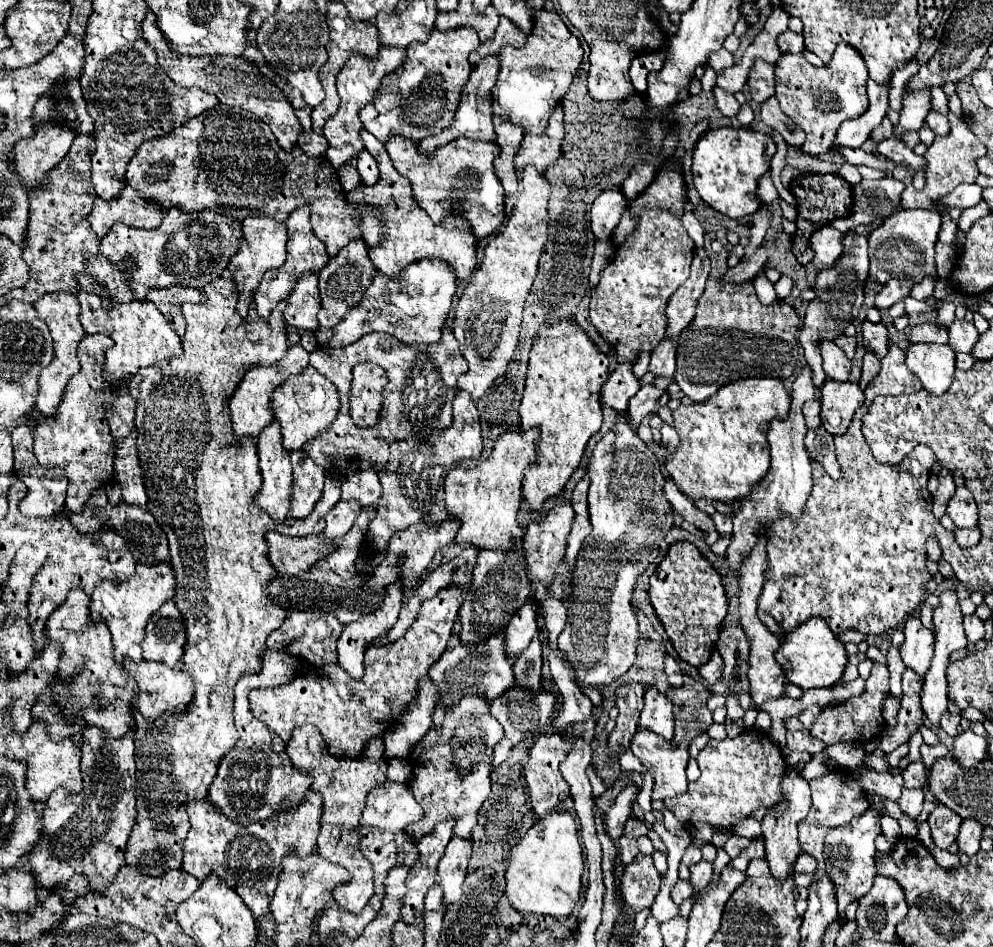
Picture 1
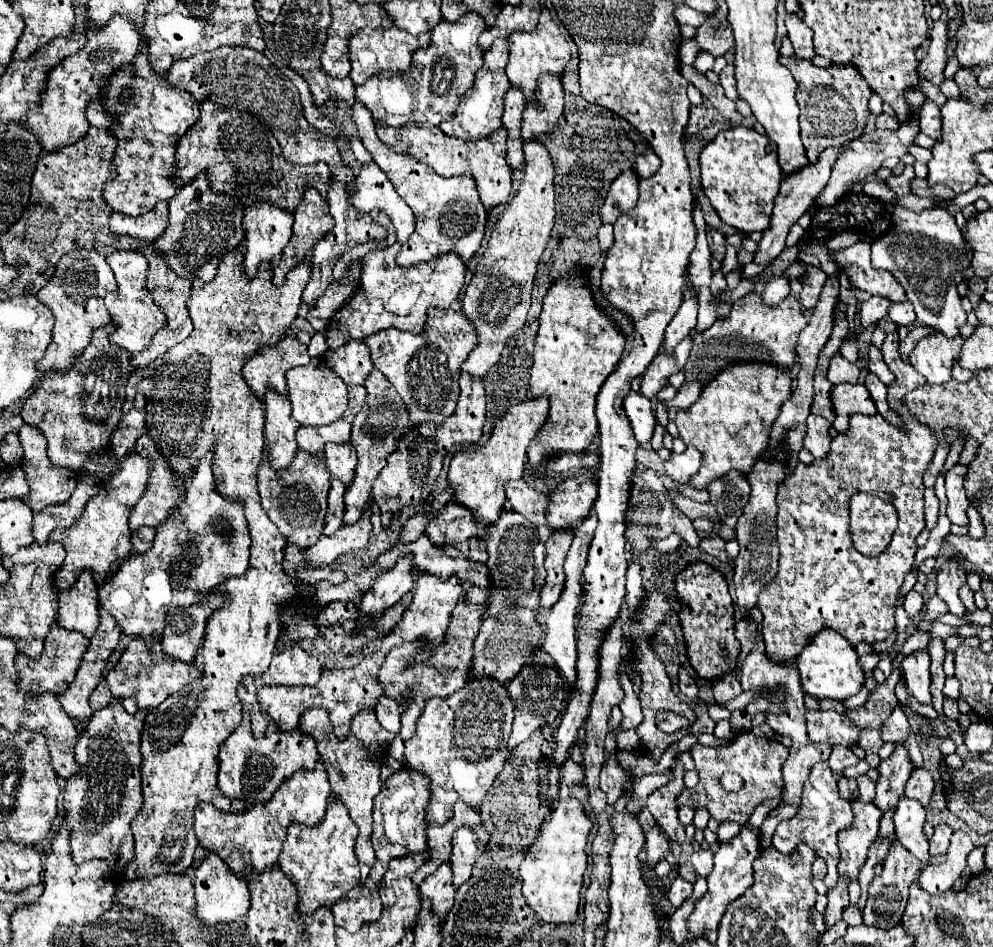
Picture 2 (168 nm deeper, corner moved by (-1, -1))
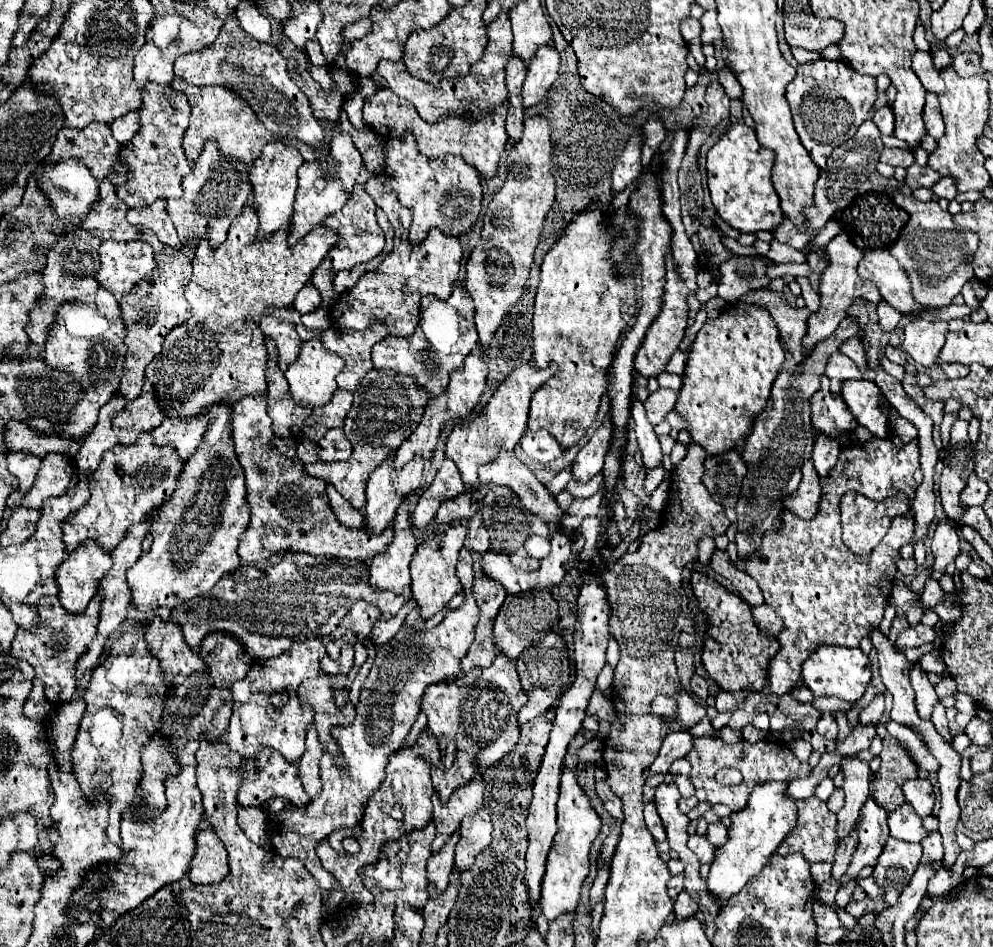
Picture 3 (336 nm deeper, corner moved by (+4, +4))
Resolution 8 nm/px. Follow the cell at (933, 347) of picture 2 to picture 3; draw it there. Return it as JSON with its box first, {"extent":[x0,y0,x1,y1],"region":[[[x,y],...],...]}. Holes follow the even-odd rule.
{"extent":[902,317,948,367],"region":[[[914,317],[904,327],[902,349],[920,365],[930,367],[936,363],[940,349],[944,347],[948,325],[944,321],[926,321]]]}

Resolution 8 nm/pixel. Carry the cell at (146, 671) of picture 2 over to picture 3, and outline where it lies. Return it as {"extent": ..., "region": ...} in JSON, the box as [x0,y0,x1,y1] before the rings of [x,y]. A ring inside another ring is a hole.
{"extent":[146,617,206,686],"region":[[[156,617],[146,627],[146,644],[150,653],[162,661],[164,681],[169,686],[182,685],[192,673],[206,671],[204,659],[188,647],[176,619]]]}

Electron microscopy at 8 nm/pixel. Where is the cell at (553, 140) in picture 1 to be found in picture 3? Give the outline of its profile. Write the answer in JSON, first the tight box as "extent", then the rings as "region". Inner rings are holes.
{"extent":[522,45,560,107],"region":[[[554,45],[540,47],[536,51],[536,59],[528,63],[528,75],[522,87],[522,97],[524,97],[524,107],[532,107],[538,101],[542,101],[550,89],[550,85],[556,81],[560,69],[560,55]]]}

